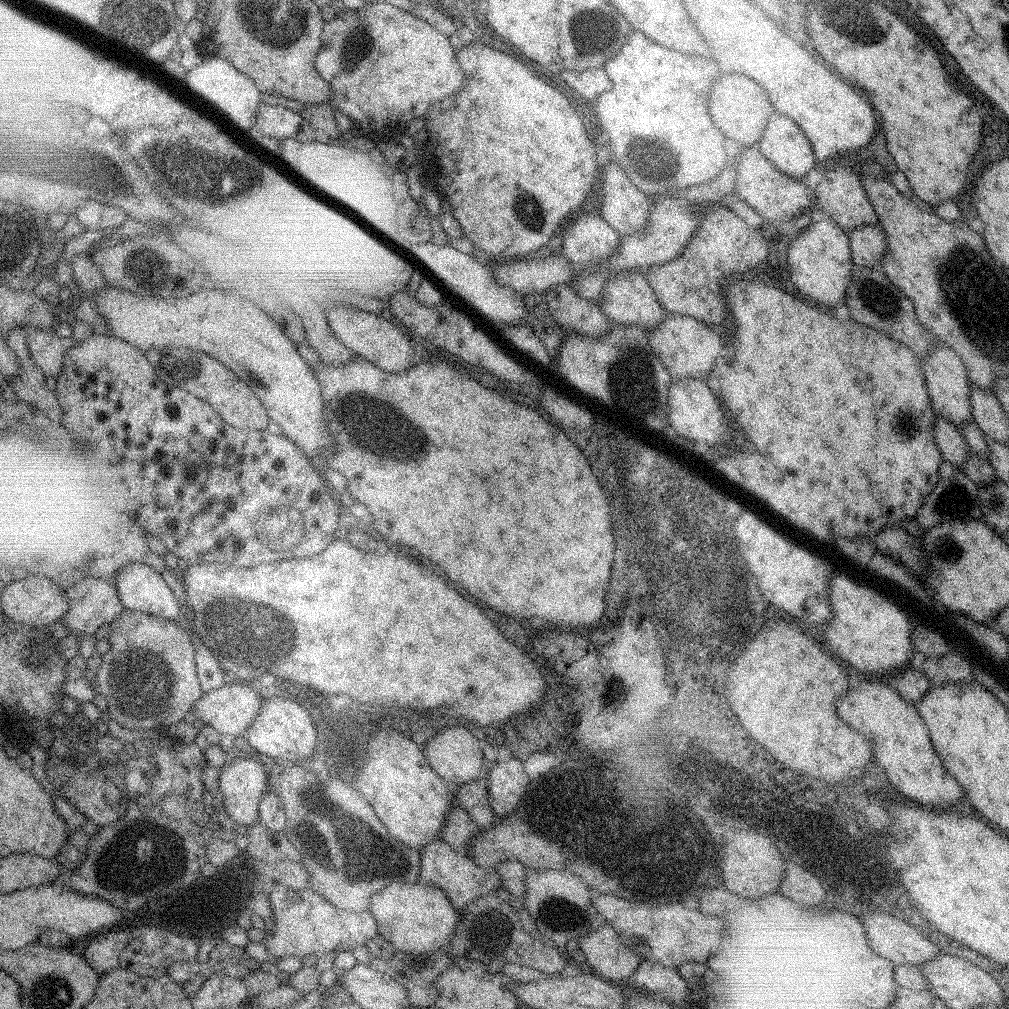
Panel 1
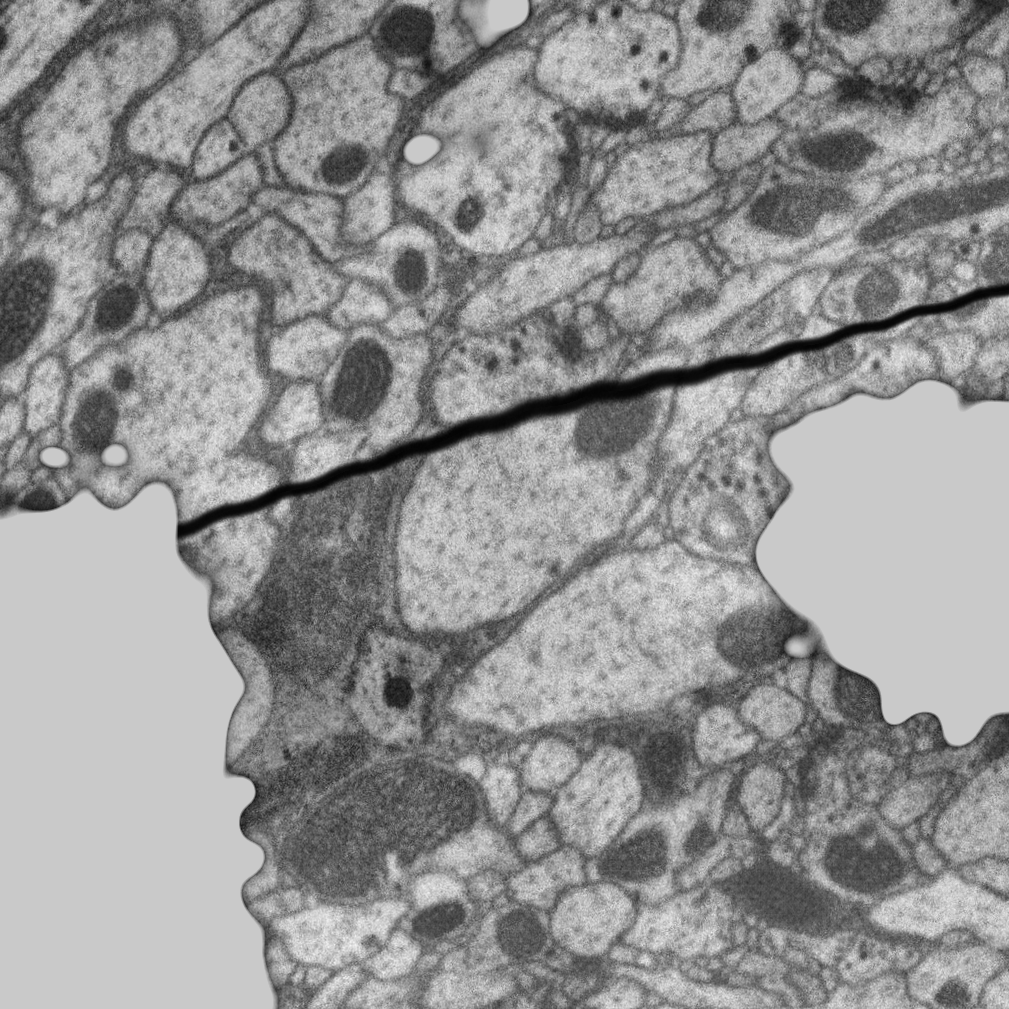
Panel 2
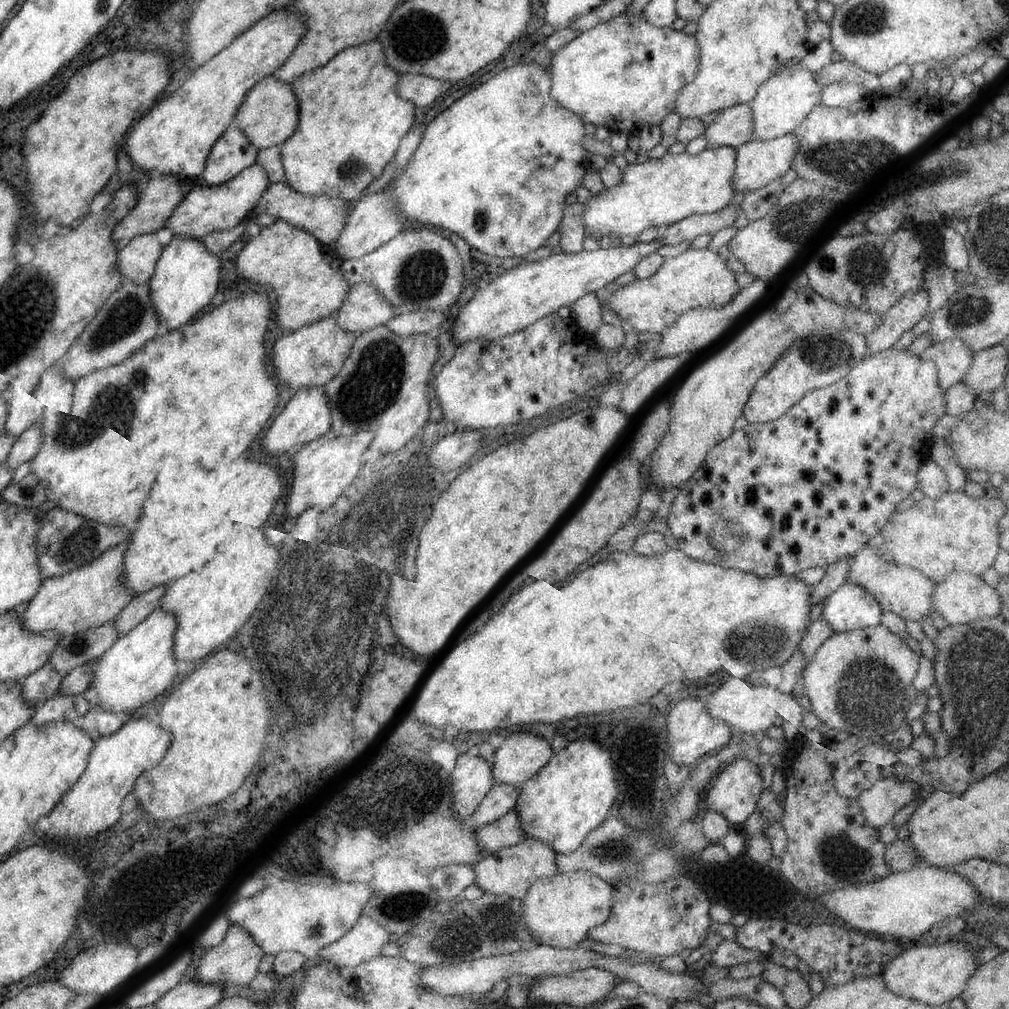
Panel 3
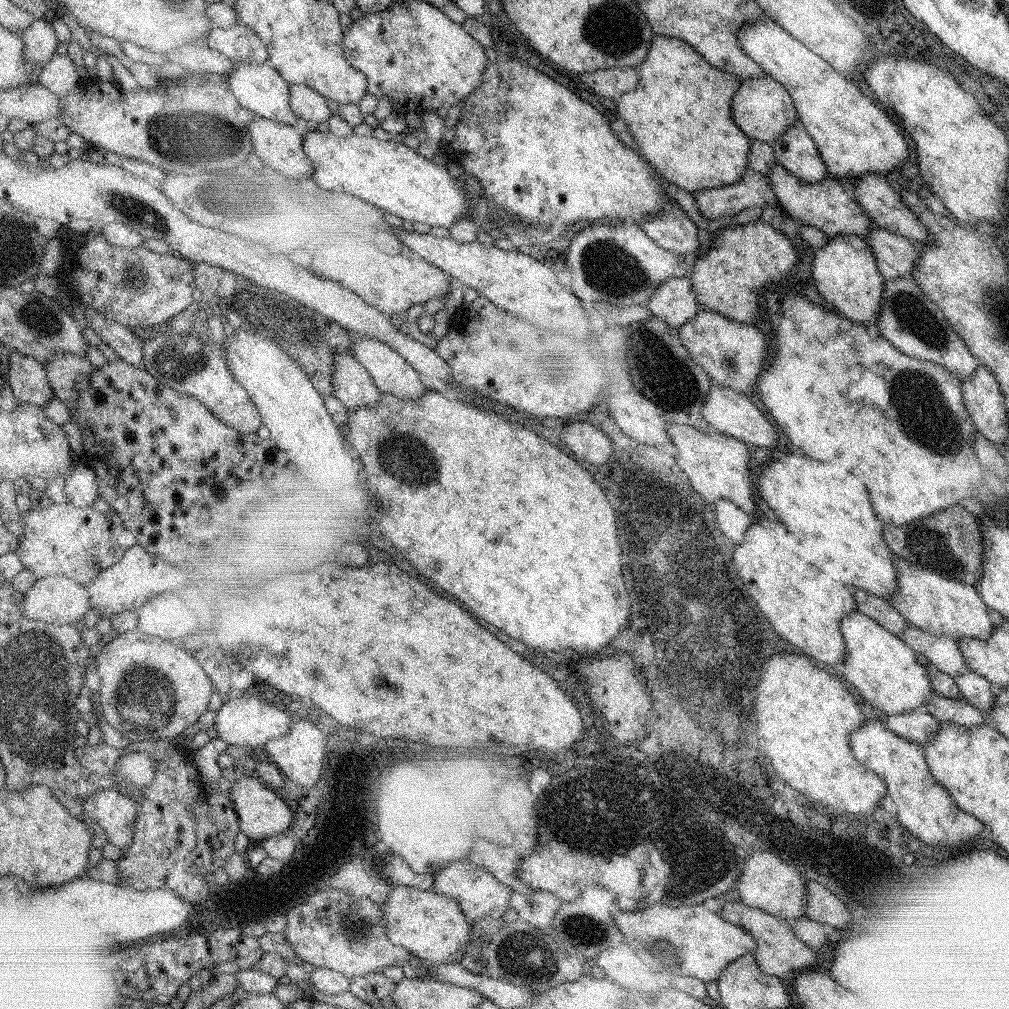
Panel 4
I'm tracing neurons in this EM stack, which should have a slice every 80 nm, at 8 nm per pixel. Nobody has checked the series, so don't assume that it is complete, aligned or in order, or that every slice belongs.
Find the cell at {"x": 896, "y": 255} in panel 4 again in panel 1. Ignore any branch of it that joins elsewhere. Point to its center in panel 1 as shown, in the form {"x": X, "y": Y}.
{"x": 868, "y": 244}

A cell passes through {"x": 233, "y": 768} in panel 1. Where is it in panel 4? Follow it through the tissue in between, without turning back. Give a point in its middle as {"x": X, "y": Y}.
{"x": 261, "y": 813}

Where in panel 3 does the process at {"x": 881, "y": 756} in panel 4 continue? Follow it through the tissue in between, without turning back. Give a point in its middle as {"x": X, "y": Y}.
{"x": 92, "y": 806}

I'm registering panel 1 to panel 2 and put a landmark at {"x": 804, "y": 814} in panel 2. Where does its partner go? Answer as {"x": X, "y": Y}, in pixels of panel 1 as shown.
{"x": 205, "y": 815}

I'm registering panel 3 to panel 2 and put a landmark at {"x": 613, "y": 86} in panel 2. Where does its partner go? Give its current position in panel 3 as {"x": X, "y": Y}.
{"x": 635, "y": 98}

